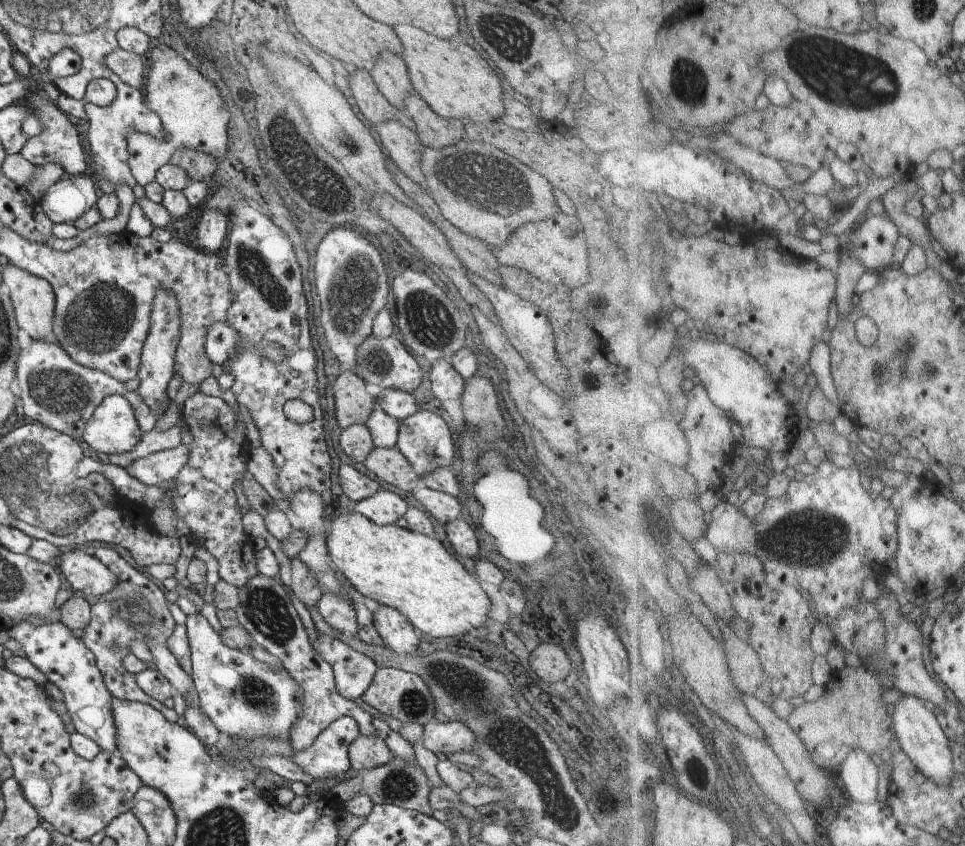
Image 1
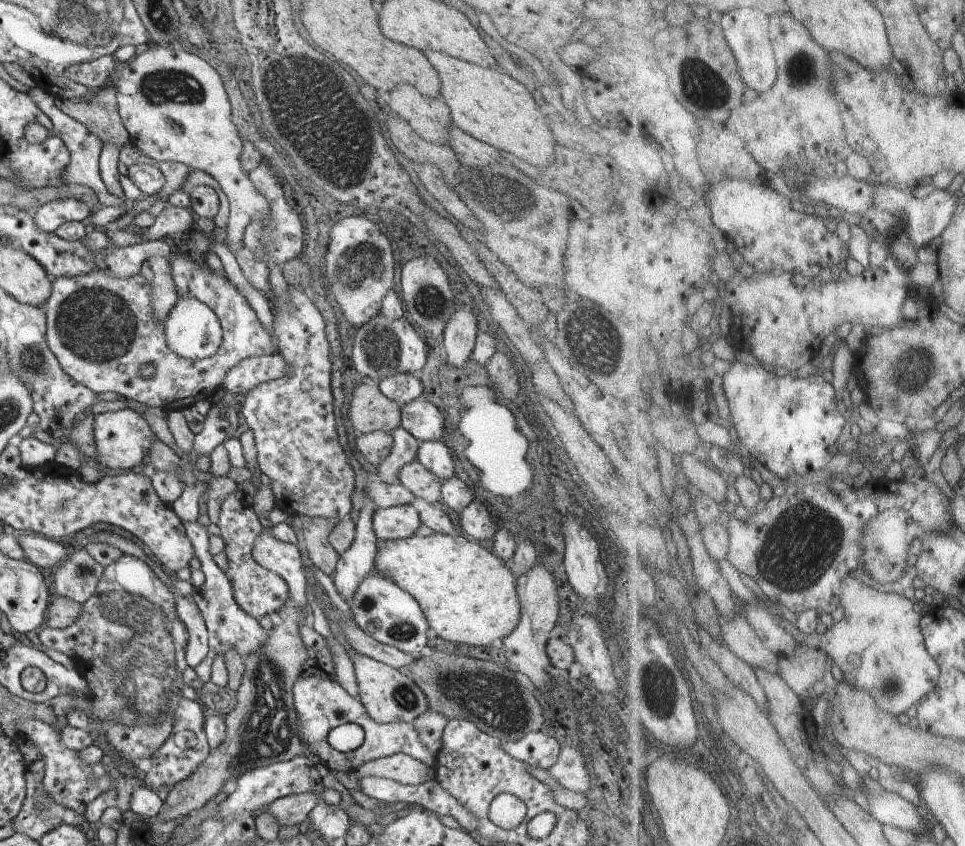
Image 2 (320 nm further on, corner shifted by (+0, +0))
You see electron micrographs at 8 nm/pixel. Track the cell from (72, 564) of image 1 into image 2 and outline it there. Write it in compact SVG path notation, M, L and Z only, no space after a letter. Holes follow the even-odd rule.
M26 532L19 536L25 560L37 568L50 569L59 566L69 552L58 541L41 536L39 533Z

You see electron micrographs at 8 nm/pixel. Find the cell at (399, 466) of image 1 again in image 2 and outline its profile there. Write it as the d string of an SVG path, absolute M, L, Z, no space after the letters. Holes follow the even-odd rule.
M412 460L400 468L397 482L414 497L422 498L431 505L441 502L442 480L438 476L434 476L430 470L426 470L416 460Z

